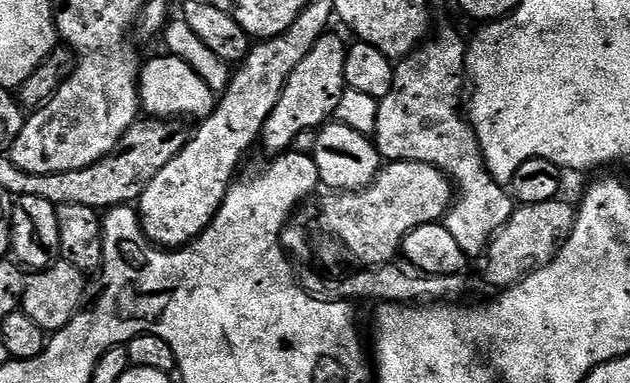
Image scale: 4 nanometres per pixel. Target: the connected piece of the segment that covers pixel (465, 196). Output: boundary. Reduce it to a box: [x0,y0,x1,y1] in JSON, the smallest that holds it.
[375,28,515,258]

